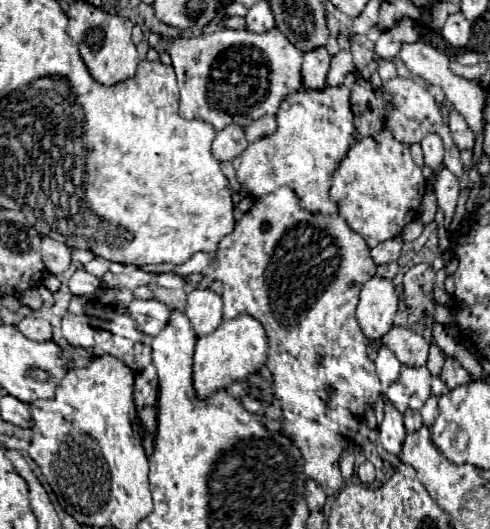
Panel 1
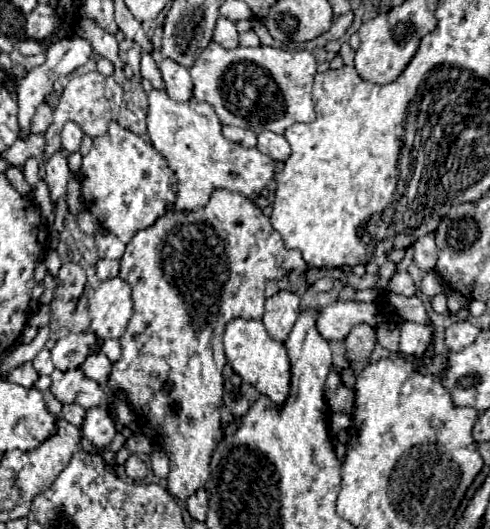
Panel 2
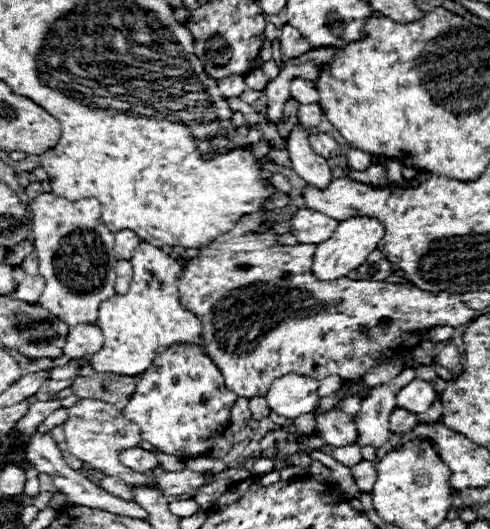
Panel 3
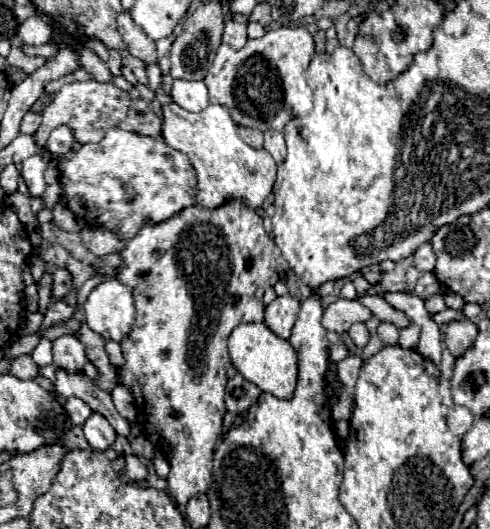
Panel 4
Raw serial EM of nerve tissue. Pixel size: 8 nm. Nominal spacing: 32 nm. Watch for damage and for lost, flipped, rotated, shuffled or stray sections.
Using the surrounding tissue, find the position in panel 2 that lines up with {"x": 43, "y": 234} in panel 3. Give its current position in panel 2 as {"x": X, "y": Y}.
{"x": 276, "y": 58}

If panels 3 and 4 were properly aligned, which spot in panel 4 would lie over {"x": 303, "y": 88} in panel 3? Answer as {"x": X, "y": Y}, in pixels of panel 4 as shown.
{"x": 413, "y": 337}

